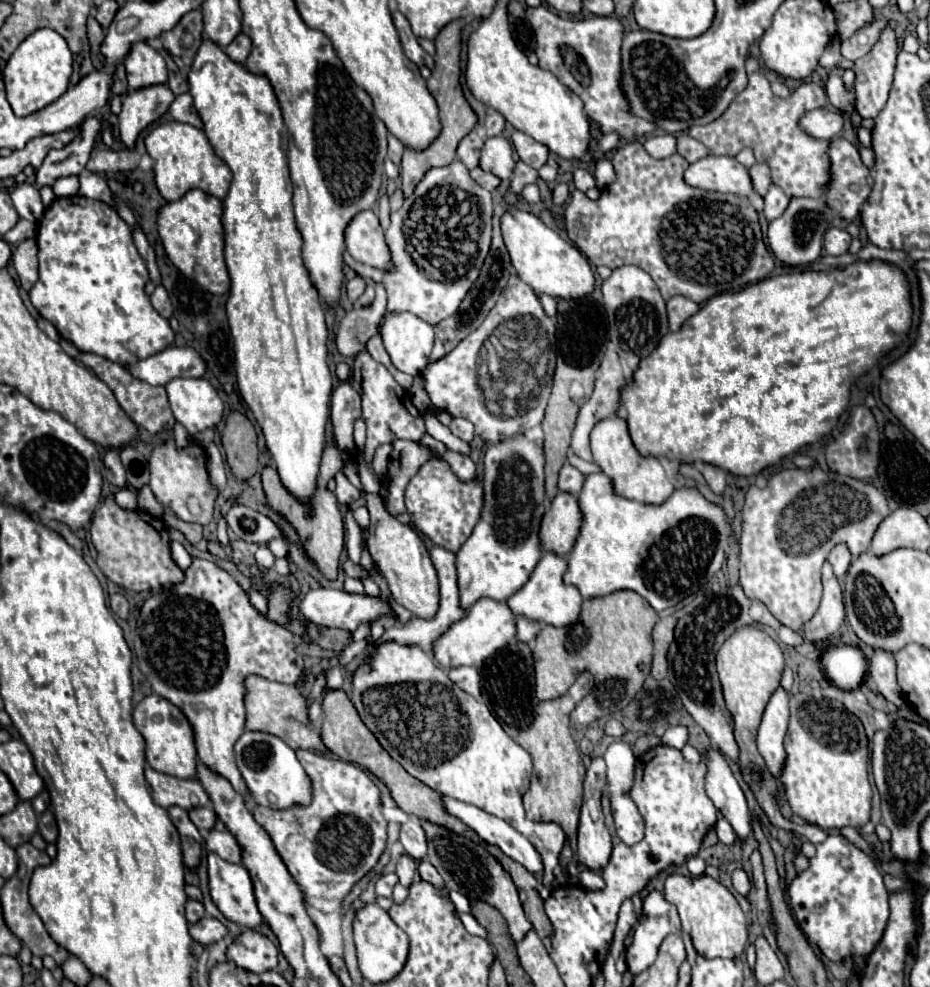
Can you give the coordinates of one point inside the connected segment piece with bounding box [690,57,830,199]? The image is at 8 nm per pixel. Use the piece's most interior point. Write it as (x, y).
(767, 124)

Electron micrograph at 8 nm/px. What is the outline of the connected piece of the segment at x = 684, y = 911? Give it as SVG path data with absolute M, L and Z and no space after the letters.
M672 873L666 877L664 897L666 897L666 901L670 901L678 907L681 925L686 931L690 931L692 943L702 957L734 959L744 951L746 941L748 941L746 917L736 901L736 897L724 885L720 885L716 879L712 879L708 875L686 877L686 875Z

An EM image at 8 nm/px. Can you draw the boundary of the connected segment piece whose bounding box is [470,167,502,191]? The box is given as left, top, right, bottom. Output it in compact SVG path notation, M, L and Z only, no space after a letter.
M476 167L476 169L472 169L470 171L470 177L480 185L480 187L484 187L484 189L488 189L488 191L494 191L494 189L498 189L500 187L500 177L496 177L494 173L488 173L488 171L484 171L484 169L480 169L480 167Z

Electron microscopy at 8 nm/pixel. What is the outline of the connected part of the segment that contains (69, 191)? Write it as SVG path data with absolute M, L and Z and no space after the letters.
M72 175L72 177L62 177L58 179L54 185L52 185L56 197L72 197L78 193L78 179Z

